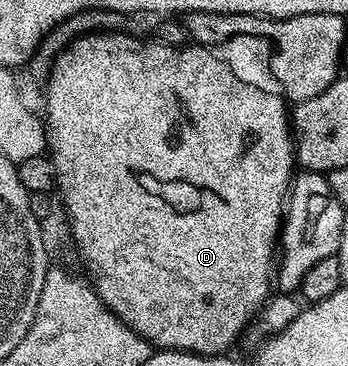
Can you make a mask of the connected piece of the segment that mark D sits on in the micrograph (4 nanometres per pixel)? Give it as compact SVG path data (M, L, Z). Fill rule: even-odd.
M89 34L81 35L65 46L52 61L52 68L46 84L48 100L42 105L42 111L48 116L48 127L50 128L50 139L48 141L48 152L56 155L56 172L58 172L58 183L64 187L64 199L70 204L72 219L67 226L72 231L75 250L78 252L78 259L88 266L87 274L90 282L95 287L98 297L118 318L134 333L142 334L143 331L226 331L226 329L239 329L243 332L245 327L256 317L257 312L270 296L270 289L274 283L274 256L278 251L278 240L288 192L294 178L294 144L290 134L290 111L285 100L270 99L256 96L256 91L247 91L240 88L240 83L235 83L233 71L216 57L208 48L201 45L192 45L187 51L164 51L164 47L151 45L144 39L127 39L124 35ZM83 247L164 247L164 251L80 251Z

